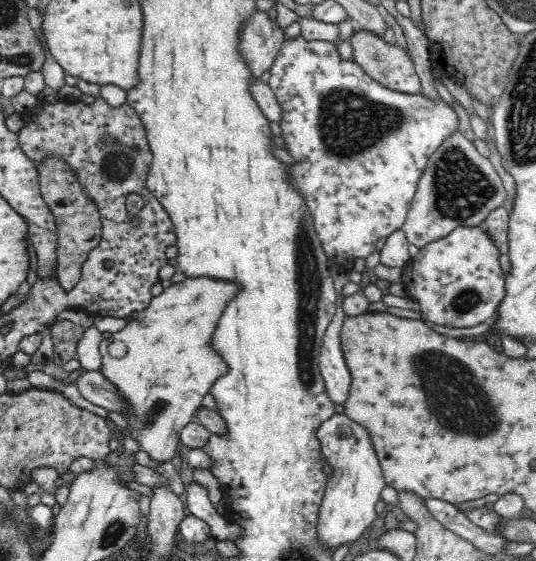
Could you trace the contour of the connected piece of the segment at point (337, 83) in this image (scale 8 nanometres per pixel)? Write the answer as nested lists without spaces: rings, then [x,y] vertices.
[[[303,36],[285,37],[285,42],[281,46],[281,50],[277,52],[274,63],[270,68],[271,76],[268,85],[273,89],[279,106],[283,108],[284,122],[280,124],[281,132],[283,132],[283,140],[285,141],[287,152],[291,154],[295,160],[291,167],[293,177],[297,176],[299,182],[303,182],[303,190],[307,192],[307,202],[311,206],[311,214],[315,218],[315,228],[317,234],[323,243],[323,249],[326,251],[328,258],[334,260],[340,266],[349,260],[365,259],[376,250],[375,243],[381,238],[387,238],[395,230],[402,228],[407,213],[411,208],[413,196],[417,183],[421,178],[430,156],[440,147],[443,139],[450,135],[453,131],[457,131],[459,118],[457,113],[445,101],[433,102],[427,100],[422,94],[403,94],[396,90],[391,90],[383,86],[381,83],[372,79],[363,67],[354,60],[343,60],[336,44],[331,44],[321,40],[307,40]]]

